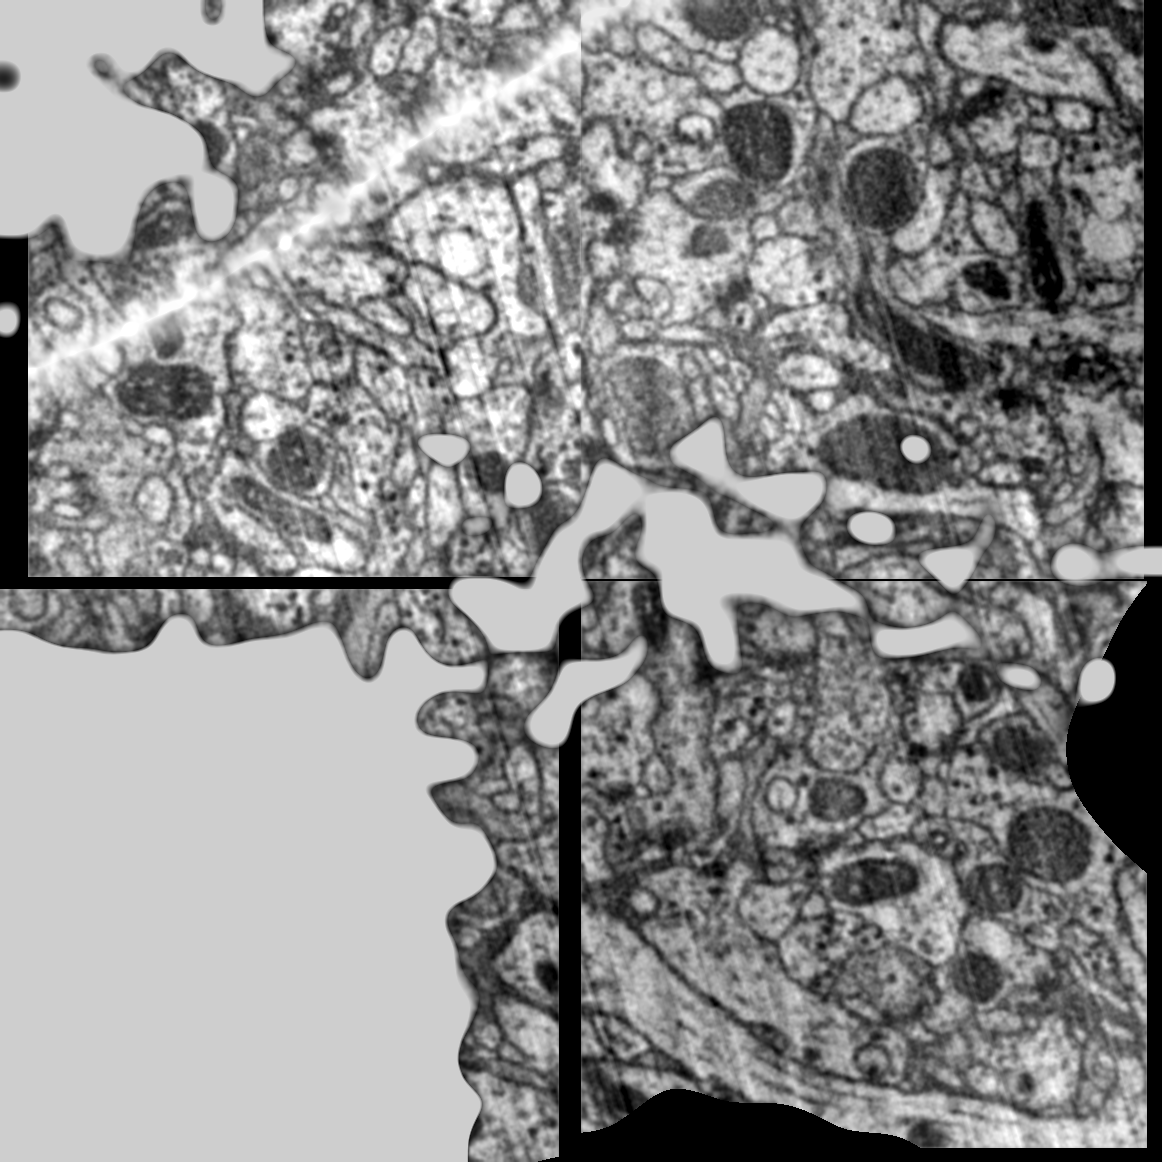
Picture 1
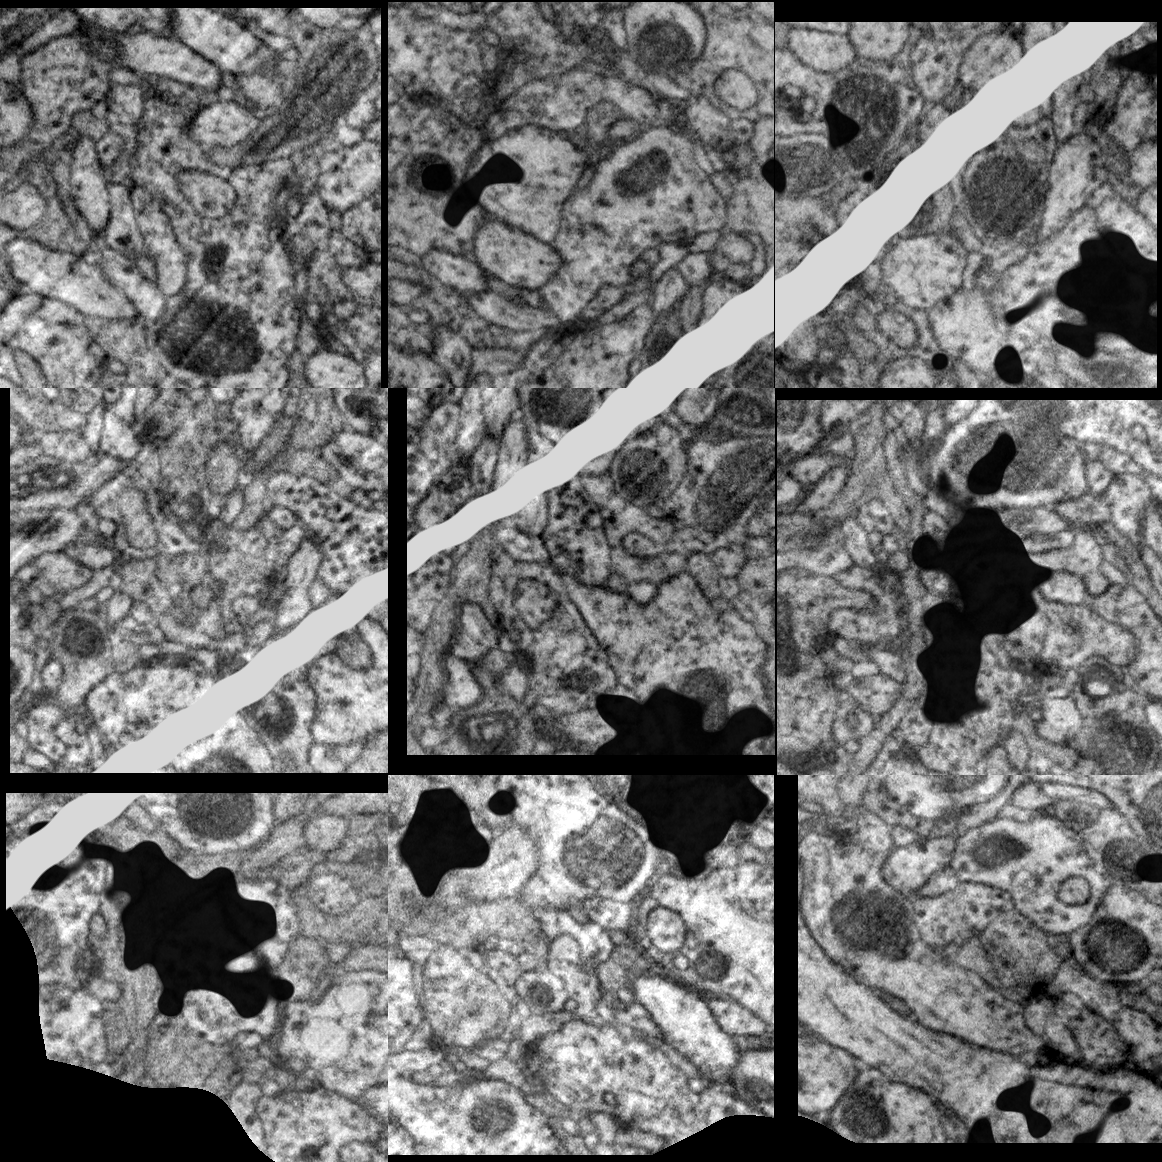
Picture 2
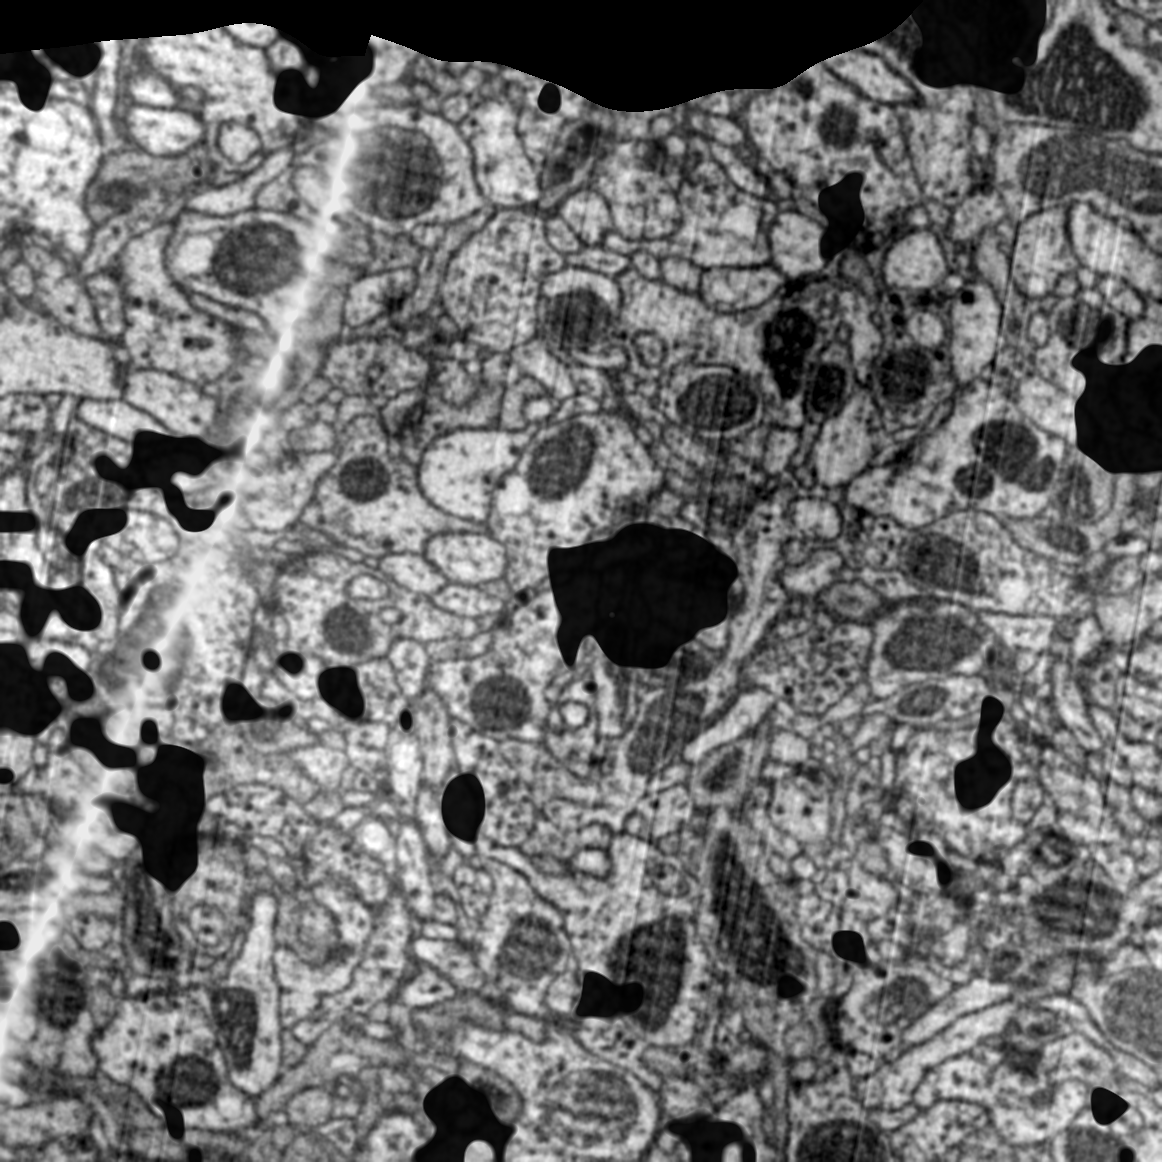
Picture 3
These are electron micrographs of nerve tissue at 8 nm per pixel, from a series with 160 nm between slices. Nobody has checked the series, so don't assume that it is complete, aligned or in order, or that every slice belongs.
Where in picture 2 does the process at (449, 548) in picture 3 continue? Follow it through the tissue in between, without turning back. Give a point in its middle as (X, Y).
(522, 260)

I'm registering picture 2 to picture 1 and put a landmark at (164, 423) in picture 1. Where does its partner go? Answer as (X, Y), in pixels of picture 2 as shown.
(217, 378)

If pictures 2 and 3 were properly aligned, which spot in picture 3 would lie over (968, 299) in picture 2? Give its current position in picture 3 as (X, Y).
(880, 479)

